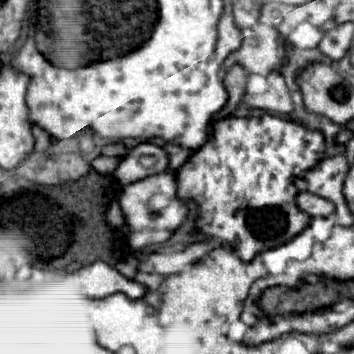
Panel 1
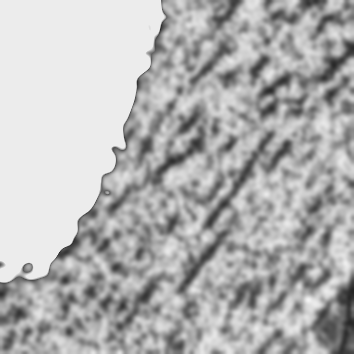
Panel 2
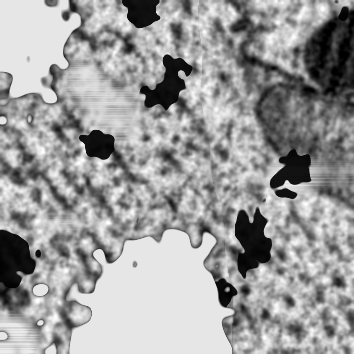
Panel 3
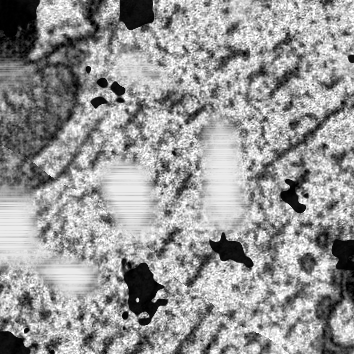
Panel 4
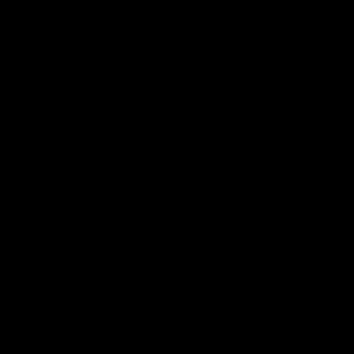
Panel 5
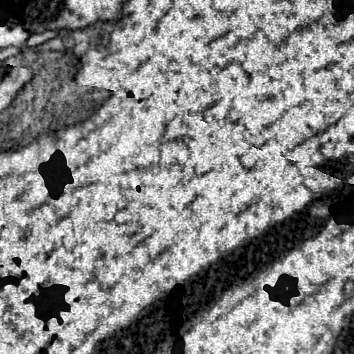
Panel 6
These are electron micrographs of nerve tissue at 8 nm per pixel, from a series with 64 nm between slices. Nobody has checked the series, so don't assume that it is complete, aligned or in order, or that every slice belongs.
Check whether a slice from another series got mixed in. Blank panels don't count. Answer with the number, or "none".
1

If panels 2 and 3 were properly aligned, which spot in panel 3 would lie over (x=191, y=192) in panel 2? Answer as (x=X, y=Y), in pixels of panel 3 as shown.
(x=168, y=195)

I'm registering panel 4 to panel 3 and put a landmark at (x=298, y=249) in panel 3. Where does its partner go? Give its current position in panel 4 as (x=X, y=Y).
(x=70, y=244)

